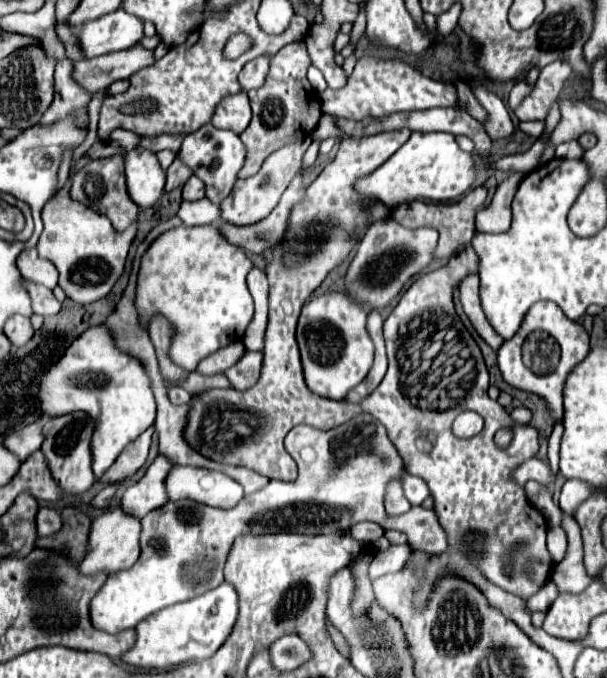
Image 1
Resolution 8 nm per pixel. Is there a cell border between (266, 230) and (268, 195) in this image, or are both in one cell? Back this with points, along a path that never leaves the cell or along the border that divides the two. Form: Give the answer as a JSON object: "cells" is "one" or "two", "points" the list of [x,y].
{"cells":"two","points":[[220,222],[239,227],[260,223],[273,212],[273,209],[279,204],[285,189],[287,189],[291,181],[298,174]]}

